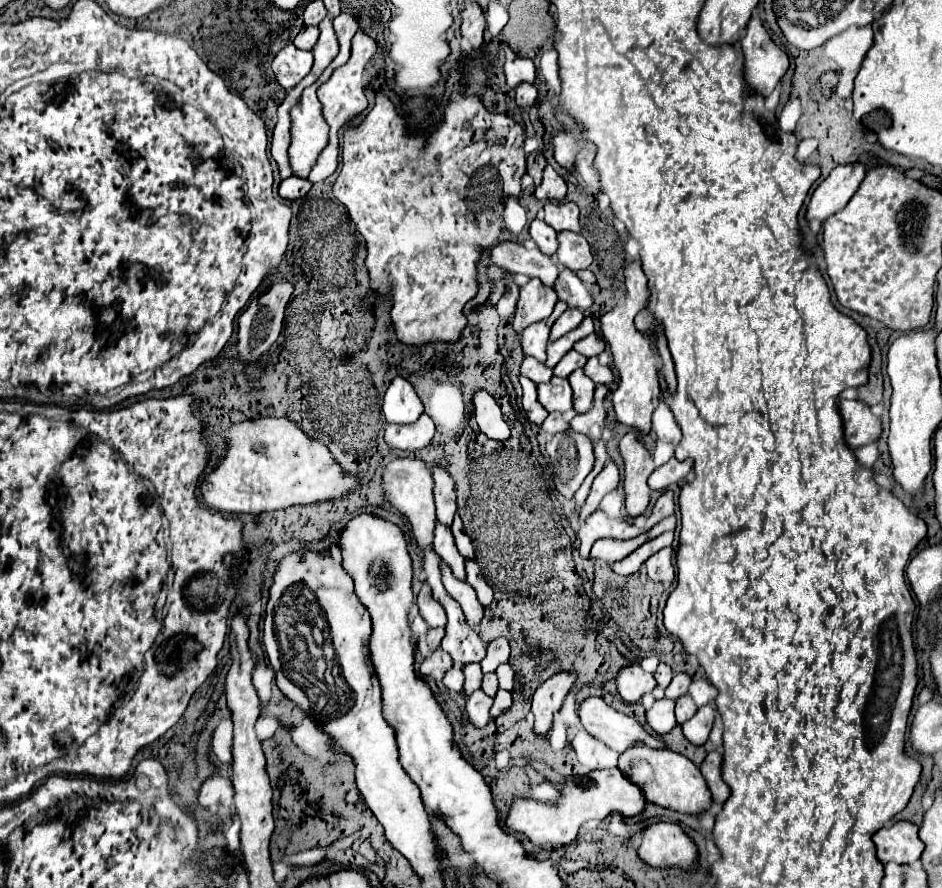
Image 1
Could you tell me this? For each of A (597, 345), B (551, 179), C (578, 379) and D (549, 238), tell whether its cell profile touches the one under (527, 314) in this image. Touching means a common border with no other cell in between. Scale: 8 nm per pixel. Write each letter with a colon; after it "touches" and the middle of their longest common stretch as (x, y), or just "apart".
A: apart
B: apart
C: apart
D: apart

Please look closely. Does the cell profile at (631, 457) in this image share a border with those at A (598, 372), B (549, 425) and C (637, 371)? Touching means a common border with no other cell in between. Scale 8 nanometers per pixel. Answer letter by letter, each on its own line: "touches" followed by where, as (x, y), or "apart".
A: apart
B: apart
C: touches (637, 432)

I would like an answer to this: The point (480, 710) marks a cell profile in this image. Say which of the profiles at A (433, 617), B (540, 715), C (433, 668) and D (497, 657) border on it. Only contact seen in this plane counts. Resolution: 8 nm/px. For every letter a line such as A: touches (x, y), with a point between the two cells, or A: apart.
A: apart
B: apart
C: apart
D: apart

